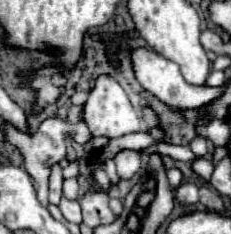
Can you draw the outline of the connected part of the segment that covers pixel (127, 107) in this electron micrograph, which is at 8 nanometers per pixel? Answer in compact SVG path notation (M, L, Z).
M111 76L97 78L97 84L83 106L83 120L89 126L91 136L121 138L143 130L141 114Z

